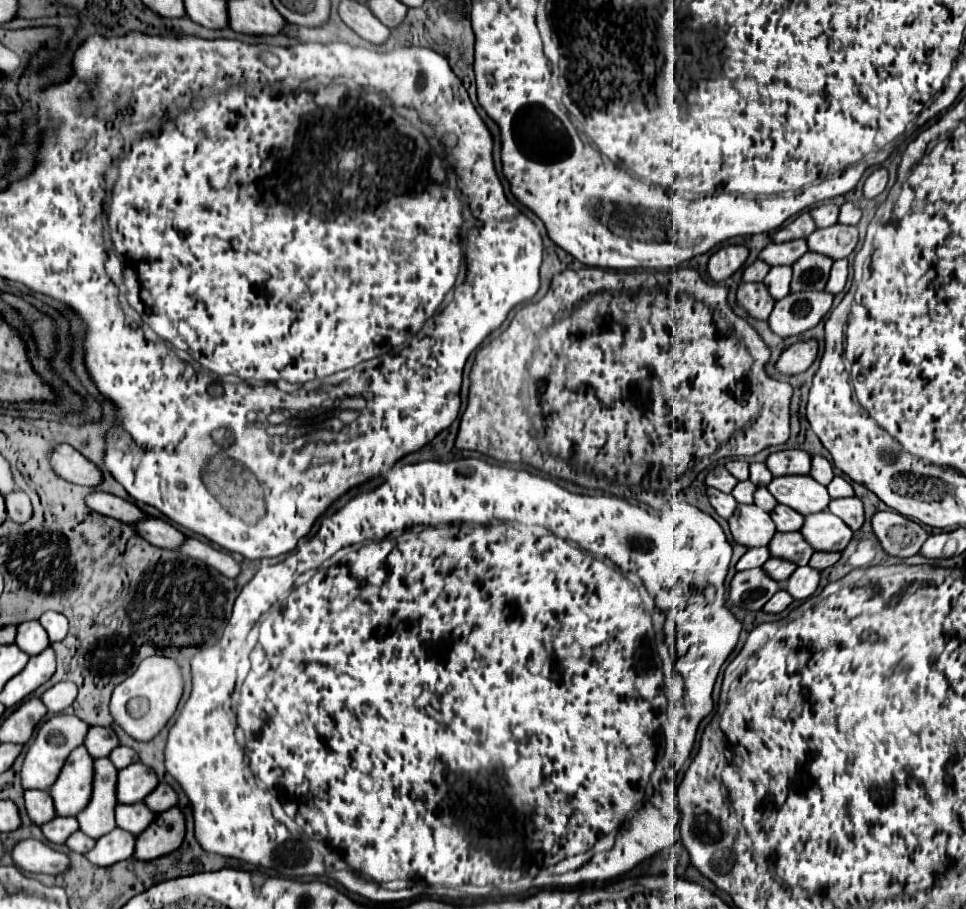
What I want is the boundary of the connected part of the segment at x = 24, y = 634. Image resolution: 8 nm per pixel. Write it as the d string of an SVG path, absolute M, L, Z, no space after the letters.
M27 621L17 627L17 641L15 643L23 651L27 651L27 655L37 655L45 647L49 647L49 637L39 621Z

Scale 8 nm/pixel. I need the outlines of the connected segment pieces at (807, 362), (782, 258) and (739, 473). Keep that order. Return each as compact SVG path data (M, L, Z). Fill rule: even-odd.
M807 339L807 341L793 343L789 349L783 351L783 355L775 363L775 367L785 375L795 375L795 373L807 371L815 361L817 351L819 351L817 339Z
M797 239L789 243L771 243L761 251L759 259L767 261L769 265L793 265L807 251L809 249L805 239Z
M743 459L729 461L725 467L727 467L727 471L729 471L733 477L737 477L739 481L749 479L749 463L747 463L747 461L743 461Z

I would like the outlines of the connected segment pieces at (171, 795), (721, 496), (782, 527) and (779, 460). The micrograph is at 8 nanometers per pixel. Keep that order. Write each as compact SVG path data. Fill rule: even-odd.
M159 783L157 789L145 797L145 803L151 811L161 813L161 811L167 811L167 809L177 805L177 793L167 783ZM167 799L169 799L169 805L167 805Z
M713 487L707 489L707 495L709 495L709 501L713 505L713 509L723 517L723 519L729 519L733 513L735 513L735 507L737 507L737 501L733 495L727 495L727 493L721 493Z
M777 505L771 513L775 525L777 525L777 531L781 533L791 533L791 531L799 531L803 527L803 521L805 517L799 515L797 511L791 511L791 507L787 505Z
M787 449L771 453L767 459L767 467L773 477L781 475L809 475L811 471L811 455L801 449Z

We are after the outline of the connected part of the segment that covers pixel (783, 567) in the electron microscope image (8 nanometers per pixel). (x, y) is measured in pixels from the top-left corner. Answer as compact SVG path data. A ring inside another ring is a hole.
M771 557L771 559L767 561L767 565L763 565L763 569L767 571L767 575L769 575L771 579L783 583L783 581L787 581L787 579L793 575L793 571L797 569L797 565L791 563L791 561L785 561L785 559L775 559L775 557Z

